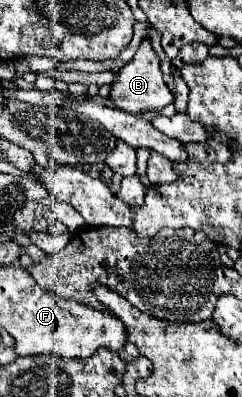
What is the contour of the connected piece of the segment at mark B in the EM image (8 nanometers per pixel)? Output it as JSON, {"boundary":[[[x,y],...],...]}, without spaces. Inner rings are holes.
{"boundary":[[[143,40],[141,46],[139,46],[139,50],[135,52],[135,56],[131,58],[131,62],[117,72],[115,82],[111,86],[109,100],[117,108],[127,110],[131,114],[149,112],[149,110],[155,110],[155,108],[161,110],[161,108],[165,108],[165,106],[169,106],[173,102],[173,94],[171,94],[171,90],[167,88],[167,84],[163,80],[163,72],[161,72],[161,66],[159,66],[159,58],[157,58],[155,50],[151,48],[151,42],[149,40]]]}

